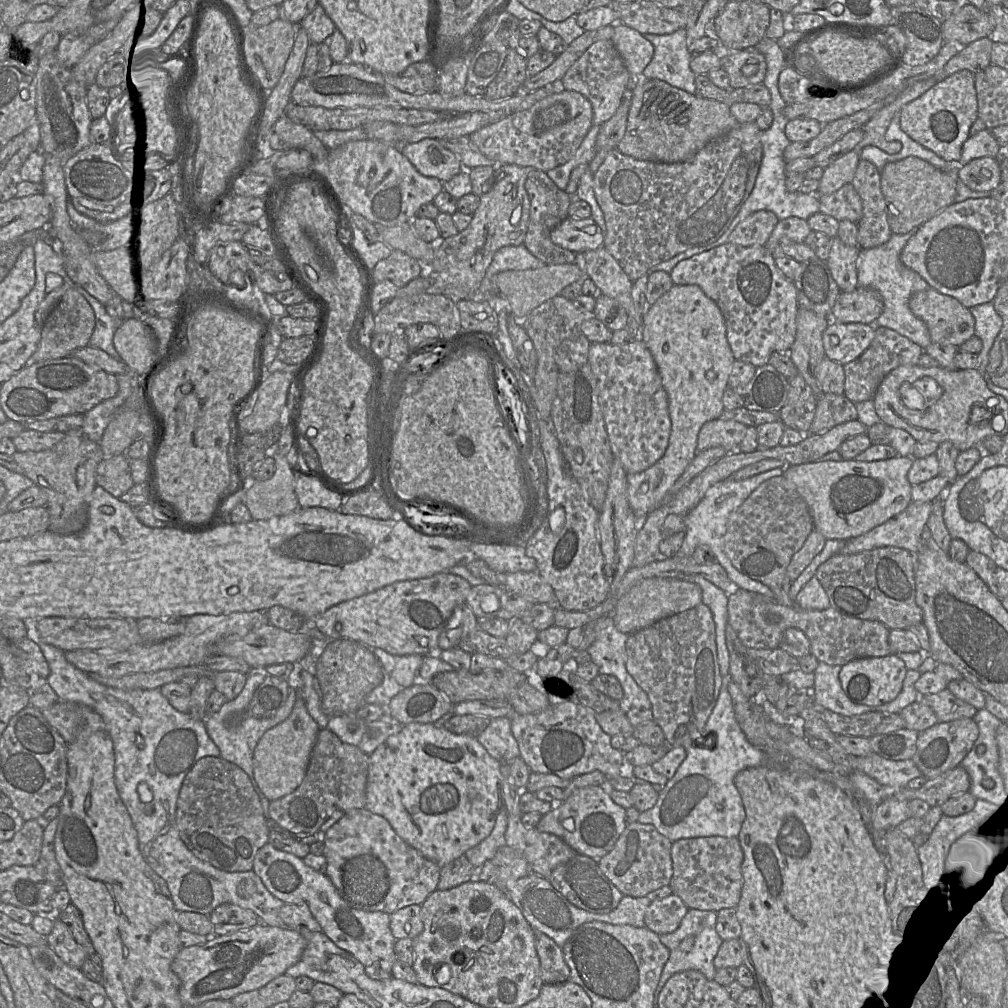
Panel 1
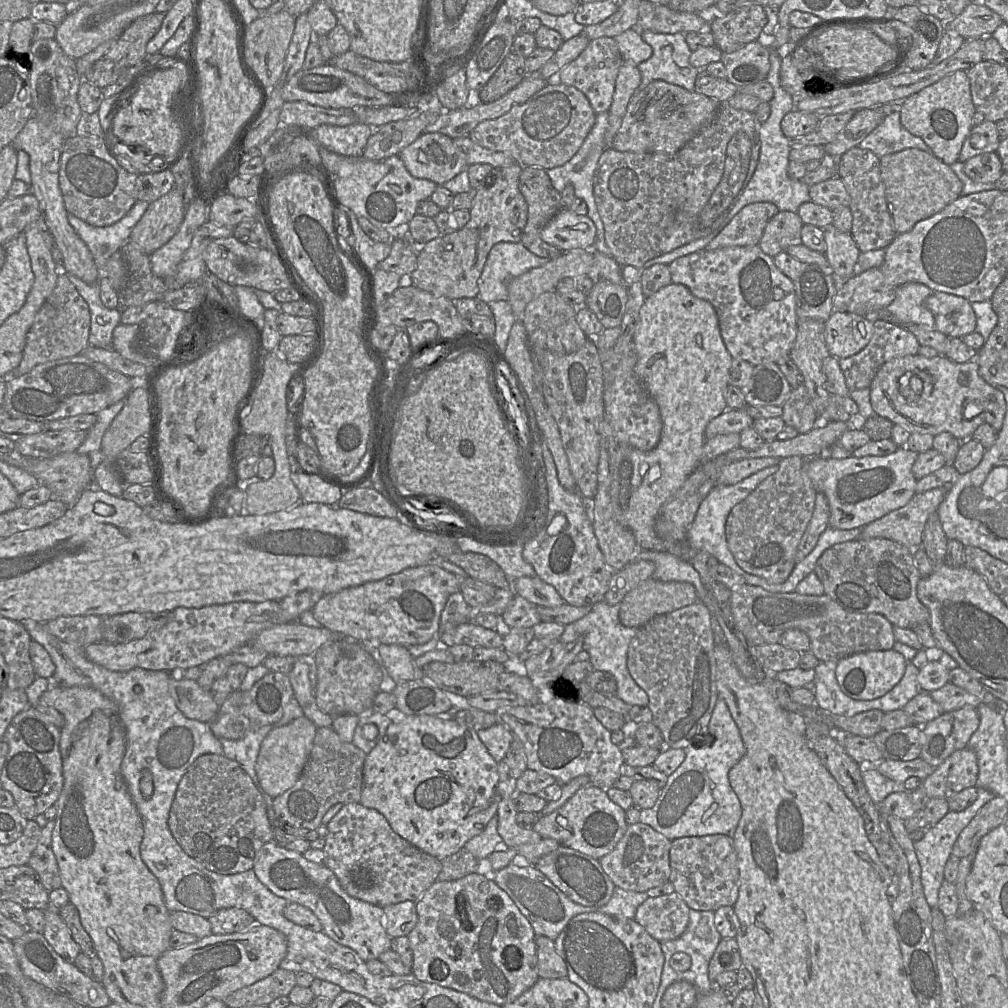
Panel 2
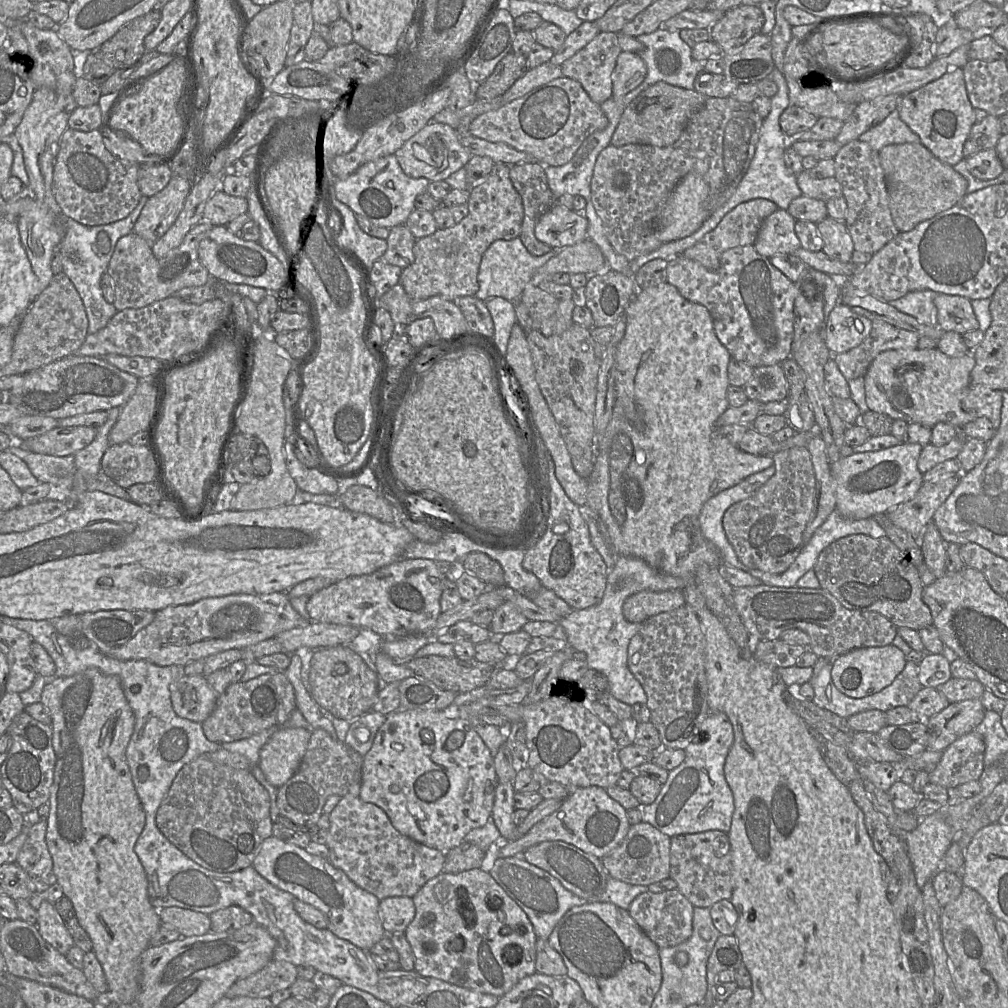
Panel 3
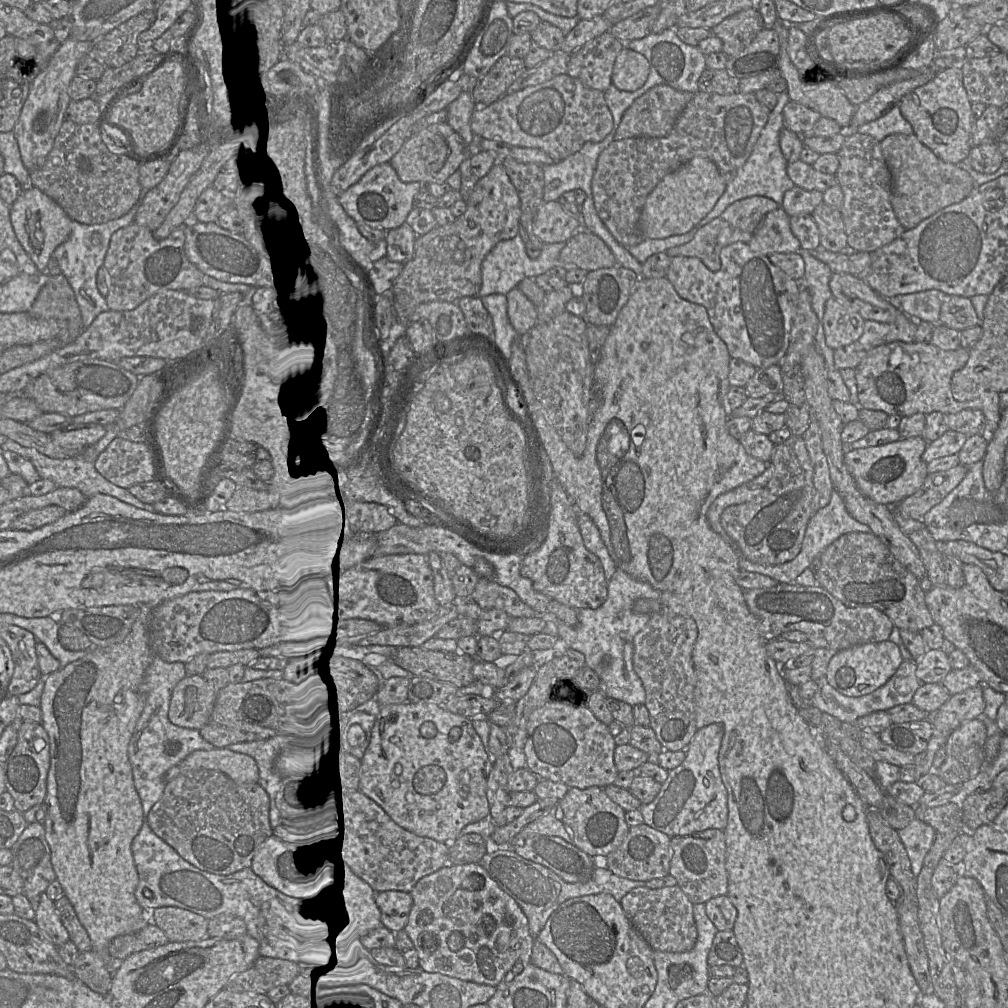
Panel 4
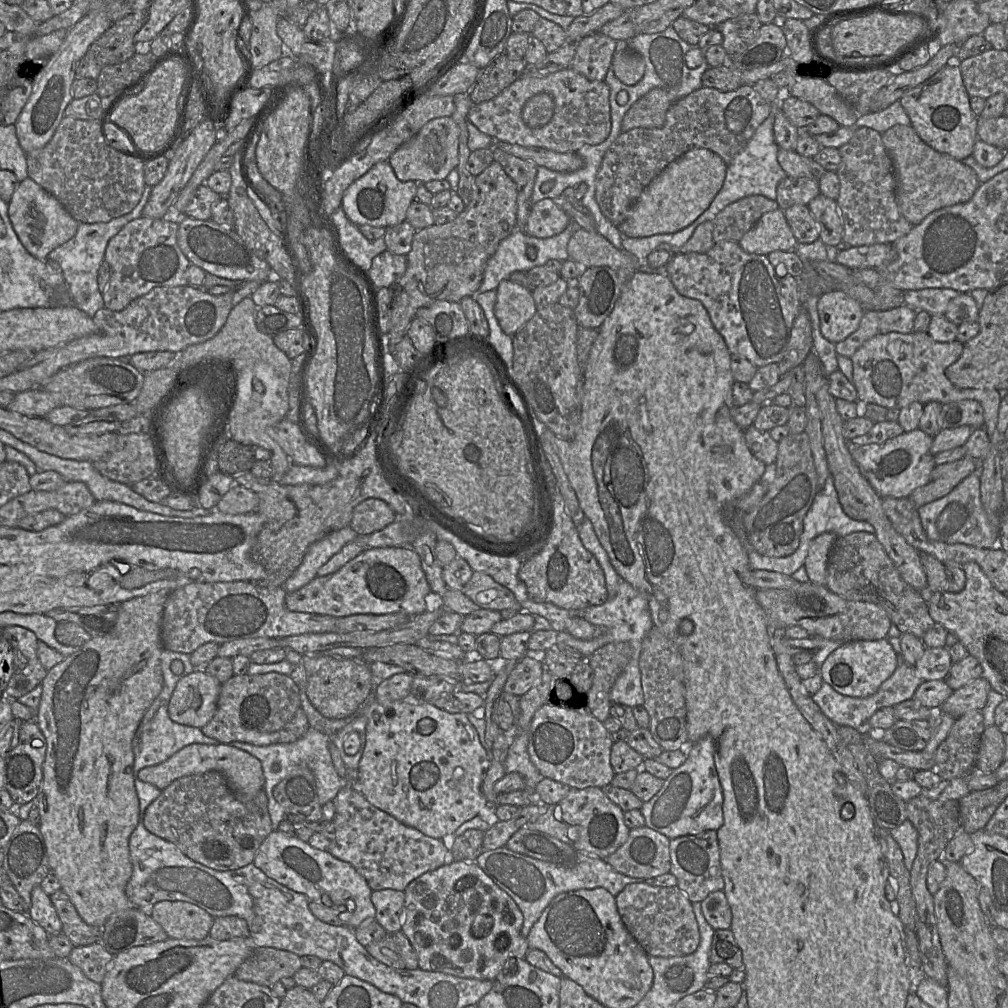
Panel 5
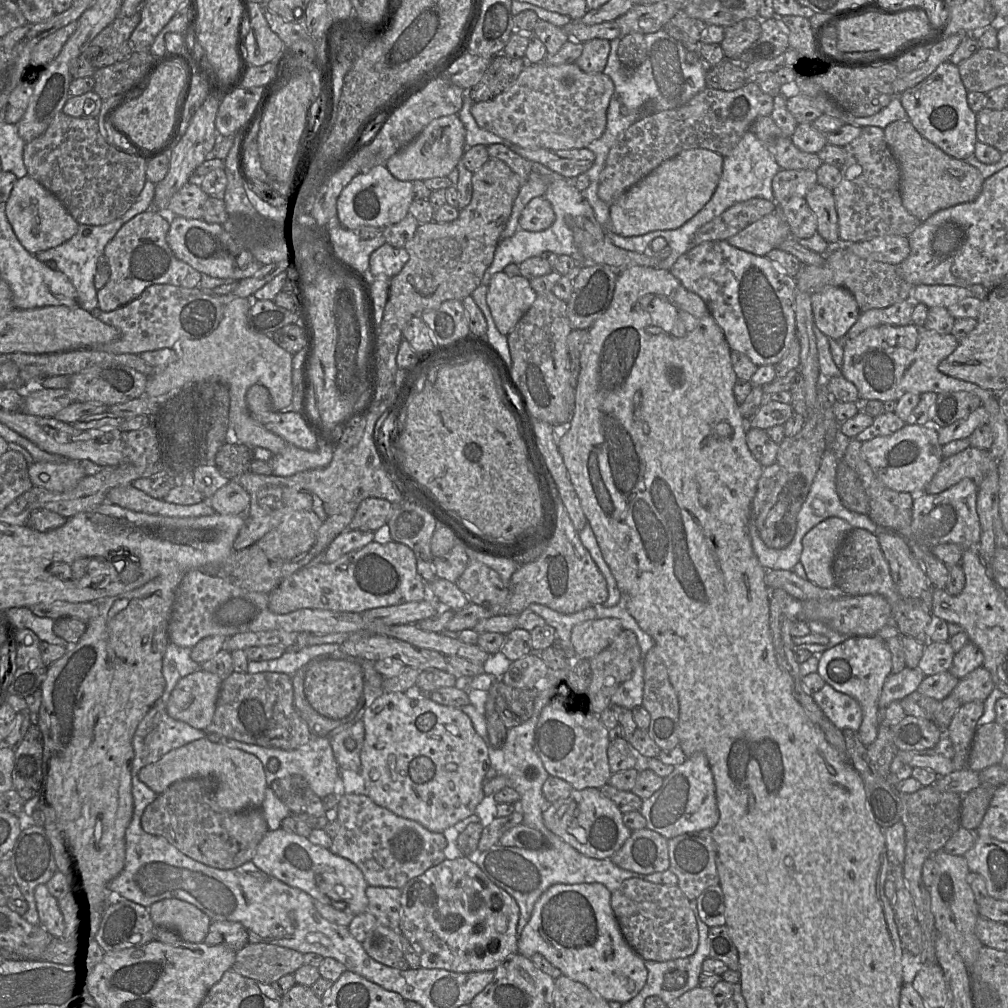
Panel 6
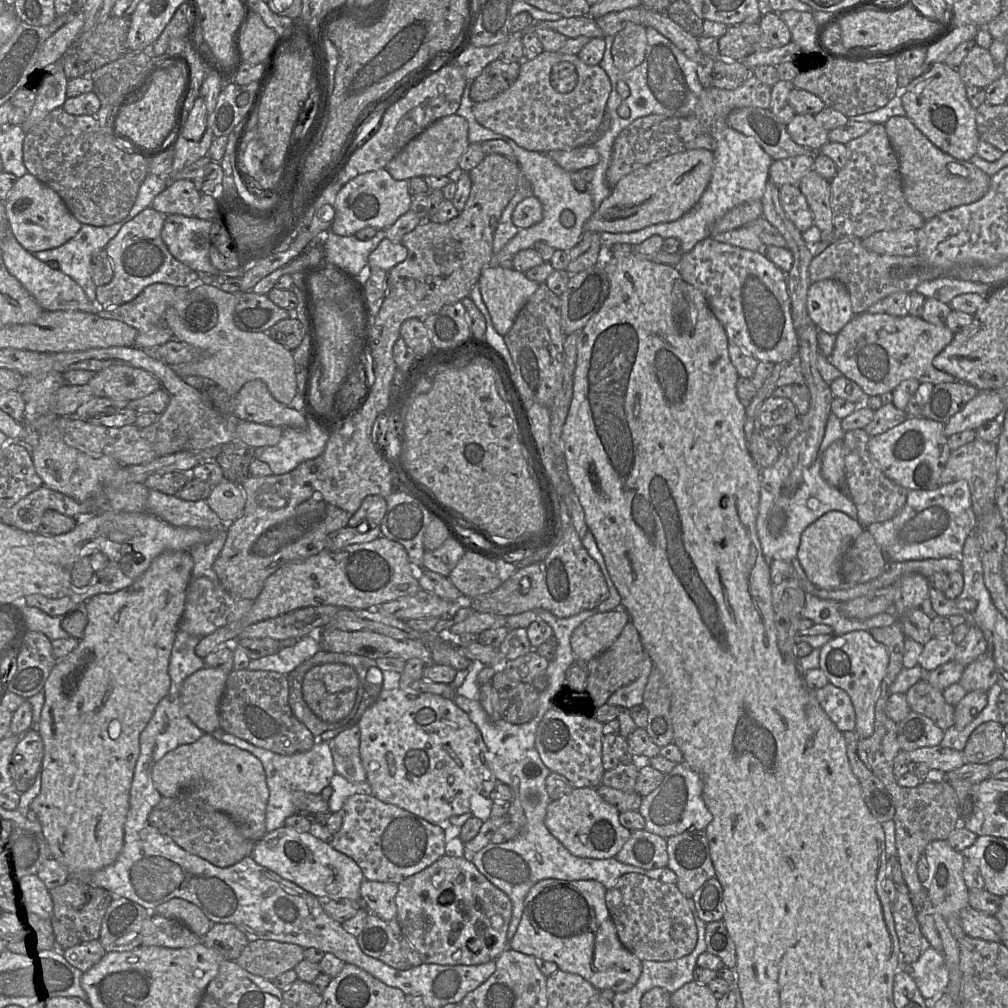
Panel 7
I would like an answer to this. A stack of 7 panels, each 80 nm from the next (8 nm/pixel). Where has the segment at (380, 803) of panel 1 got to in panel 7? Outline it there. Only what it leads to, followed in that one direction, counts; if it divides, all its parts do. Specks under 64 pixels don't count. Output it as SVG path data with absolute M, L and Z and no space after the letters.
M400 688L385 689L361 716L358 726L361 760L371 794L429 823L441 826L450 817L469 812L472 796L479 792L484 780L491 778L481 732L453 699L431 693L411 696Z

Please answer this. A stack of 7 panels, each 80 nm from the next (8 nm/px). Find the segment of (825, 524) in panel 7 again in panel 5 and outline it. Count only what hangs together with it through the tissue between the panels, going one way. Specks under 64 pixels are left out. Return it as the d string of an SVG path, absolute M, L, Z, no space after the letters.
M825 532L811 542L804 563L809 582L820 586L826 585L829 555L837 538L833 532Z

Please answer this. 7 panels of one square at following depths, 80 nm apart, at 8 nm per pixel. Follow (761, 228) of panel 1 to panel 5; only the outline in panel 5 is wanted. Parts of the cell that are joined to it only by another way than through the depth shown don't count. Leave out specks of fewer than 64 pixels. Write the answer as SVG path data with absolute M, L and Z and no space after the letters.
M762 195L744 197L726 206L712 220L699 225L683 246L680 248L672 248L672 250L667 250L667 252L670 253L672 258L674 254L685 254L691 252L705 253L720 241L738 243L743 235L758 222L762 215L775 211L778 207L779 206L775 200L770 200Z

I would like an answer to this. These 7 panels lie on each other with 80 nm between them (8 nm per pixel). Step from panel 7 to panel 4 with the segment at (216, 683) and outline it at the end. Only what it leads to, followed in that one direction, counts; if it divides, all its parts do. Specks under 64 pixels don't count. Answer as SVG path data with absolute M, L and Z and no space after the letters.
M203 675L186 676L172 690L168 717L180 727L204 727L214 709L218 692Z

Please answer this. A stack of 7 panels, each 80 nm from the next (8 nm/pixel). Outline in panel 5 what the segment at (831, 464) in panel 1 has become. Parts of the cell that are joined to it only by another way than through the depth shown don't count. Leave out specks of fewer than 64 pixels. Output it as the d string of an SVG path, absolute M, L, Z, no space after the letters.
M917 428L904 431L883 443L857 446L849 442L849 451L860 472L879 496L903 498L909 497L915 489L925 485L936 466L934 455L930 453L933 437Z

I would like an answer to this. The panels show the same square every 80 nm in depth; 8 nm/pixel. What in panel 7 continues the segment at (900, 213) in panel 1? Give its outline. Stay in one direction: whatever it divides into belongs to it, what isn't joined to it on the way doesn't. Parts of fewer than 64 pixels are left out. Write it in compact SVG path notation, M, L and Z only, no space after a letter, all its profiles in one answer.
M906 115L892 116L884 125L899 160L905 199L925 220L957 206L978 201L988 191L989 175L969 160L956 159L938 149Z

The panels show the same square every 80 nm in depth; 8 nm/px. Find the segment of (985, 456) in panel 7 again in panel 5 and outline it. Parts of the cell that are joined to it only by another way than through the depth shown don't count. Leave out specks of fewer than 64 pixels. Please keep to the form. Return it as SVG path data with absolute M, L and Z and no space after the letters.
M968 455L954 462L936 465L930 474L928 482L915 489L909 499L916 508L938 500L949 494L978 467L979 462Z

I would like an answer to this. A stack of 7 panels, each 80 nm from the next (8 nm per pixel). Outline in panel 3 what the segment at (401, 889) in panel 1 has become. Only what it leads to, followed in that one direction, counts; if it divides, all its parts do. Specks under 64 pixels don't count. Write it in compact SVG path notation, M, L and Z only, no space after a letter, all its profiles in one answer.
M354 796L342 797L330 814L326 845L331 864L379 900L415 896L425 883L442 872L446 854L401 834L383 809Z

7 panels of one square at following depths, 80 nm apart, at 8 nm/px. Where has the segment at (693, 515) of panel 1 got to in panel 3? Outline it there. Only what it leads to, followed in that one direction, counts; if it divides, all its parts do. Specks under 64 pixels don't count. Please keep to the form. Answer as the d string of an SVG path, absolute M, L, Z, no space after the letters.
M772 465L719 492L704 504L699 516L701 532L718 549L723 560L722 564L740 569L735 550L727 539L722 524L725 511L733 504L751 497L774 473L775 467Z

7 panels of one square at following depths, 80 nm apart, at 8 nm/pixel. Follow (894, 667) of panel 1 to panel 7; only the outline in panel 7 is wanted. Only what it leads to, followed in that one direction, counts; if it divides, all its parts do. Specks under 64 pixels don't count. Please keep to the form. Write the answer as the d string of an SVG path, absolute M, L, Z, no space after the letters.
M854 630L842 635L833 634L820 649L819 668L831 684L843 689L850 697L856 714L856 728L860 739L874 733L875 705L880 686L887 672L889 653L867 630Z

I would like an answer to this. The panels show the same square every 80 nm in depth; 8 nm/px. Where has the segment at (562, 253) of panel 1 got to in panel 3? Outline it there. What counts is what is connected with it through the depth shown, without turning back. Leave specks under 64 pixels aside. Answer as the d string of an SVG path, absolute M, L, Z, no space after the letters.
M538 162L510 165L510 179L522 198L524 208L519 237L530 254L542 256L552 247L536 238L535 226L540 217L557 203L549 188L544 165Z

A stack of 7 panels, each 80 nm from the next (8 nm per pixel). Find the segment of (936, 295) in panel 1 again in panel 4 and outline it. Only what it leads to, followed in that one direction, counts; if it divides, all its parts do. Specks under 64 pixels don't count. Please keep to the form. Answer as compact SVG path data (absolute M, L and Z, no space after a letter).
M948 295L941 305L940 323L962 331L980 325L980 320L970 298Z

